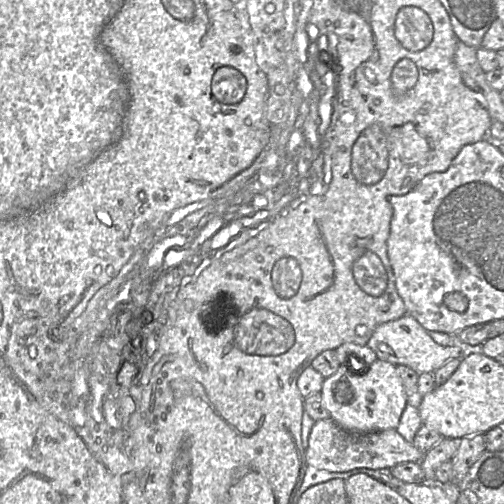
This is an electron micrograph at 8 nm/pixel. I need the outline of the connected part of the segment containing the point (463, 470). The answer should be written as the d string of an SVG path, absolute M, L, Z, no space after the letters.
M476 434L461 439L457 453L452 458L453 481L459 486L469 469L486 451L485 435Z

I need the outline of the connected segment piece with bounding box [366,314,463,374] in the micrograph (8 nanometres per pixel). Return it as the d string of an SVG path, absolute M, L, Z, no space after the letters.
M407 314L379 325L366 345L376 353L378 359L390 362L395 366L405 365L418 374L433 373L447 361L463 357L462 347L437 344L428 331L415 318Z

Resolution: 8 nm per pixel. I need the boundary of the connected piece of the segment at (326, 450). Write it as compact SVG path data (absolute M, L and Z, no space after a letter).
M333 419L316 421L311 429L305 451L306 467L329 472L348 472L356 468L391 469L405 462L420 462L425 453L407 442L396 429L358 433L338 427Z

